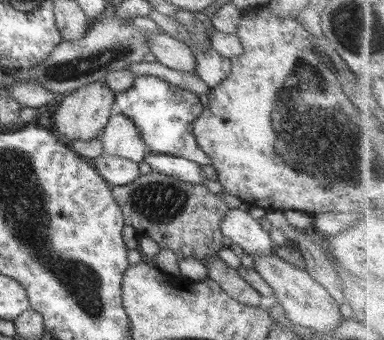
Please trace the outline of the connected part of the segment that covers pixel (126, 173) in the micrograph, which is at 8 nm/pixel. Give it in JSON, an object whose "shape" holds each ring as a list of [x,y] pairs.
{"shape":[[[101,155],[91,160],[93,166],[108,184],[112,186],[129,185],[139,177],[138,163],[118,156]]]}

